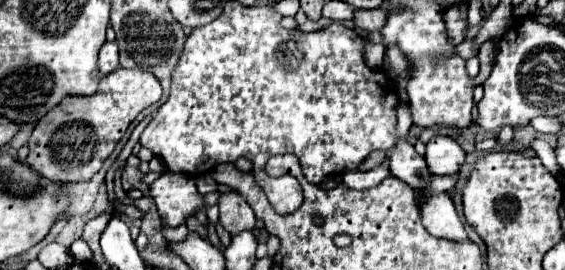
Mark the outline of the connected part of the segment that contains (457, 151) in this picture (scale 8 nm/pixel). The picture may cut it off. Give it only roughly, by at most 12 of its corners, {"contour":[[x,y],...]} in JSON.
{"contour":[[448,136],[426,144],[430,174],[456,174],[466,152]]}

